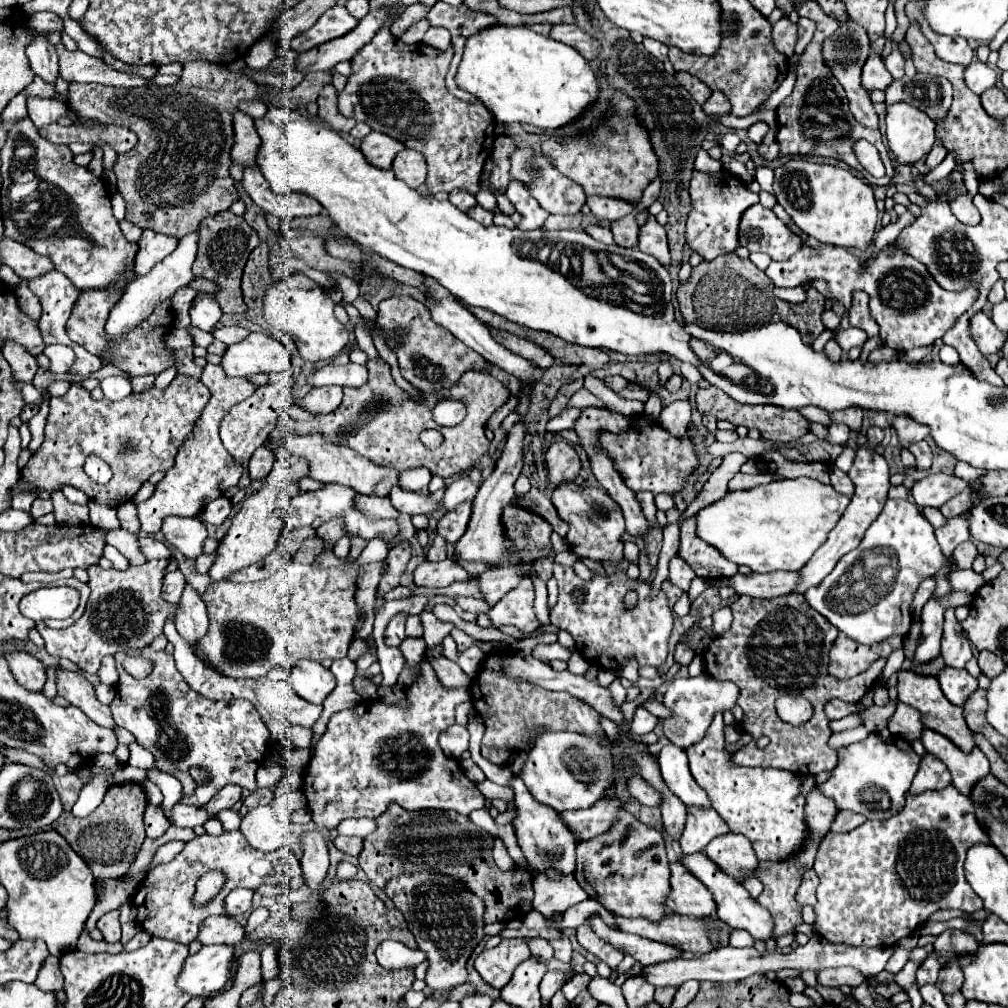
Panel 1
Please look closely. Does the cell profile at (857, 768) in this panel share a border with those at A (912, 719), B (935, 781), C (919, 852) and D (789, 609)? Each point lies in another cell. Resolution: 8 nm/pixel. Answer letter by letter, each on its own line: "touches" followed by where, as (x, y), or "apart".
A: touches (903, 738)
B: touches (914, 776)
C: touches (894, 814)
D: touches (838, 760)

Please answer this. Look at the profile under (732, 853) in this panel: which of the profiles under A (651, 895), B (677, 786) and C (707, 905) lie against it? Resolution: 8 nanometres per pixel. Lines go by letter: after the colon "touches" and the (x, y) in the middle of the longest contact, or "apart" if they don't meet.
A: apart
B: apart
C: apart

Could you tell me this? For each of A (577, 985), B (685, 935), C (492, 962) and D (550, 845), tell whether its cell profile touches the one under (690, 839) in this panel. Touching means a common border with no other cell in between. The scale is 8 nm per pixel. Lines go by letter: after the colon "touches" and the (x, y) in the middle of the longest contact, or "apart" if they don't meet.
A: apart
B: apart
C: apart
D: apart

